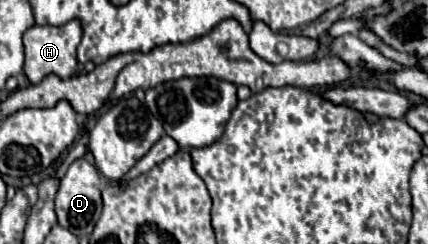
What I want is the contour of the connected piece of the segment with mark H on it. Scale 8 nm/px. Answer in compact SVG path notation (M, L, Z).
M68 21L66 25L52 27L52 25L32 25L24 33L24 49L26 49L26 61L24 61L24 73L30 79L30 83L40 83L46 75L54 73L62 79L68 79L76 71L76 47L80 43L82 29L80 21Z

